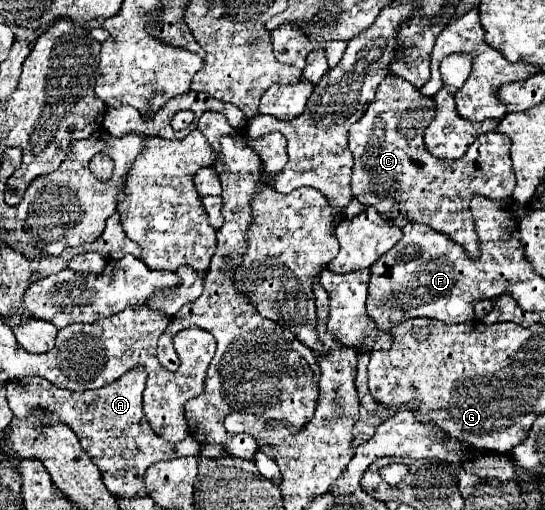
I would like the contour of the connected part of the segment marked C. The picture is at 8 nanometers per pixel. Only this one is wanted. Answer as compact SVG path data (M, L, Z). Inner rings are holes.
M386 75L376 91L376 99L368 105L366 113L350 127L348 143L354 155L354 169L352 169L352 195L362 205L372 205L376 211L386 219L396 219L398 215L406 215L412 221L426 223L436 231L446 233L450 239L460 243L470 257L478 257L478 237L474 231L474 219L470 213L470 199L474 195L486 195L494 201L506 199L512 195L516 179L510 161L510 139L496 131L484 133L470 145L462 159L436 159L424 149L424 129L430 125L432 115L436 111L436 103L432 97L426 97L400 77Z

